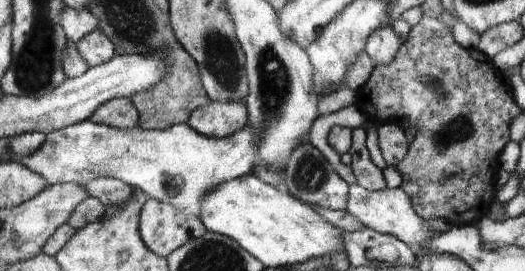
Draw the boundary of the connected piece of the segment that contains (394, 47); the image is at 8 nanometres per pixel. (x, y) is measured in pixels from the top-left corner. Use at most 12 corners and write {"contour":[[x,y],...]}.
{"contour":[[392,25],[368,37],[365,51],[373,65],[390,65],[404,42]]}

